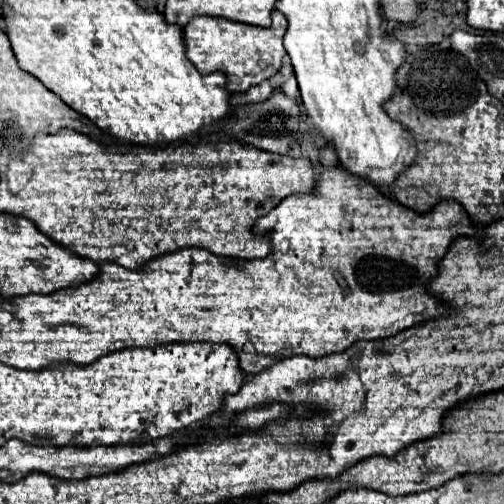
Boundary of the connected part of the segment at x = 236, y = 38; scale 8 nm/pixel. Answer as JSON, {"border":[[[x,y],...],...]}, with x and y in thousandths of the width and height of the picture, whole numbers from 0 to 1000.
{"border":[[[552,20],[538,28],[538,54],[498,54],[438,34],[391,30],[363,54],[367,109],[395,145],[442,141],[450,149],[450,173],[458,185],[486,185],[494,173],[542,153],[562,125],[562,69],[569,62],[569,38]]]}

